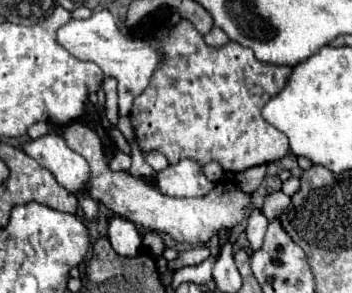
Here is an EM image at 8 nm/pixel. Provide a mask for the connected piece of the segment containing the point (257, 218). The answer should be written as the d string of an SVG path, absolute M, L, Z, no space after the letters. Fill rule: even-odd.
M253 209L251 217L247 219L247 229L245 229L247 239L249 239L249 249L251 249L251 253L255 253L257 249L261 249L263 237L265 237L265 231L267 231L267 225L269 225L269 223L267 223L265 215L263 215L259 209Z

